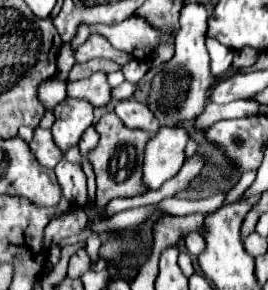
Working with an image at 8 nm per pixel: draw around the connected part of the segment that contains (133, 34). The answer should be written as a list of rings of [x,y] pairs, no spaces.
[[[132,16],[132,18],[128,18],[120,24],[112,24],[112,26],[104,26],[104,24],[80,26],[76,38],[70,42],[72,50],[82,46],[92,34],[104,36],[114,48],[118,48],[122,52],[128,52],[128,54],[134,54],[140,44],[148,46],[148,54],[150,54],[158,46],[158,42],[162,40],[160,34],[152,26],[148,26],[144,20]]]

